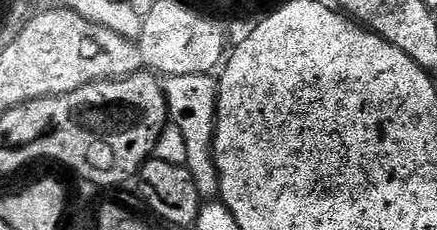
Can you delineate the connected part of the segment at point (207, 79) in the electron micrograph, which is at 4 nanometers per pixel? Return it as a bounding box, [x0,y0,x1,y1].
[162,74,219,202]

